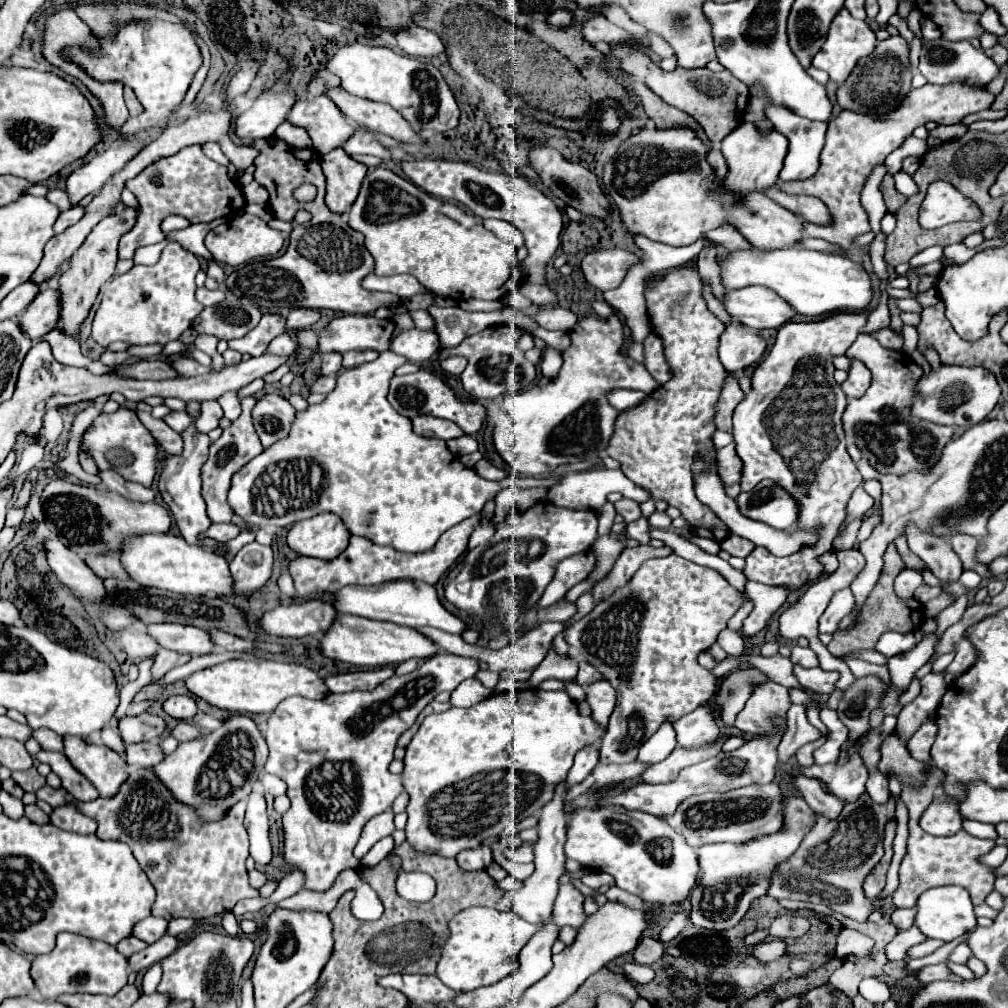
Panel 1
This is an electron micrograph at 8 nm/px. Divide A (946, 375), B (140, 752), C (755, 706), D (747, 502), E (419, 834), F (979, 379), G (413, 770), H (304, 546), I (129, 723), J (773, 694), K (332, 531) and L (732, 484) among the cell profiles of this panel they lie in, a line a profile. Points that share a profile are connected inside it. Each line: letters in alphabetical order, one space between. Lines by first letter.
A F
B
C J
D
E G
H K
I
L

